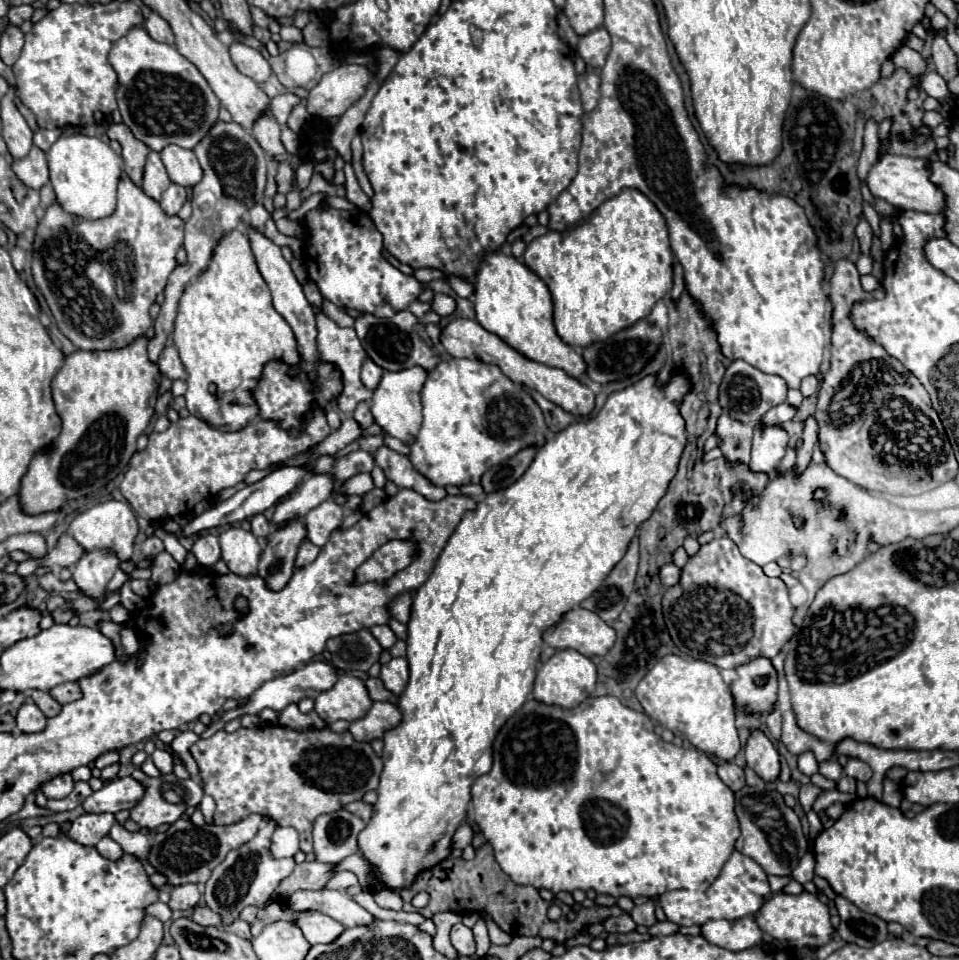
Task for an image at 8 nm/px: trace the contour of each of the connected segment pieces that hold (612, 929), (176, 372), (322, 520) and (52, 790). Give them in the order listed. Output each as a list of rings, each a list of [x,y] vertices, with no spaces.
[[[623,913],[619,917],[607,917],[603,921],[603,927],[607,933],[629,933],[635,931],[635,921],[631,919],[629,913]]]
[[[165,347],[163,353],[159,355],[157,363],[159,363],[159,371],[167,379],[171,379],[171,381],[175,381],[175,379],[187,379],[187,371],[185,371],[185,367],[183,367],[175,347]]]
[[[331,499],[325,501],[323,505],[311,509],[311,513],[307,513],[307,517],[305,517],[307,539],[313,545],[323,547],[327,543],[331,531],[341,525],[341,519],[343,519],[343,509],[341,509],[341,505],[337,505]]]
[[[69,773],[57,775],[57,777],[49,779],[47,783],[43,783],[41,791],[47,799],[63,799],[73,791],[73,779],[71,779]]]

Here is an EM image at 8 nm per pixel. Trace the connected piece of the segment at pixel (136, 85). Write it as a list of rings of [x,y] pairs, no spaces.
[[[137,25],[127,35],[123,35],[119,41],[115,41],[109,51],[109,63],[119,77],[117,103],[119,103],[123,123],[149,149],[161,151],[163,145],[171,145],[171,143],[185,147],[185,149],[193,149],[203,139],[203,133],[207,133],[207,129],[211,129],[211,125],[219,119],[217,115],[219,99],[207,85],[205,77],[197,71],[197,67],[191,61],[187,61],[183,55],[179,55],[179,51],[173,45],[151,39],[145,27]]]

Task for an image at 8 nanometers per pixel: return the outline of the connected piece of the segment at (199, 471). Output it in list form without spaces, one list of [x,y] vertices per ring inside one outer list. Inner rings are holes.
[[[315,407],[305,421],[305,429],[299,437],[291,437],[283,429],[279,429],[273,421],[263,421],[261,417],[255,417],[253,421],[247,423],[247,427],[239,431],[225,431],[221,433],[219,429],[209,427],[205,421],[189,415],[187,419],[179,419],[177,423],[171,423],[171,427],[165,433],[151,433],[149,435],[149,445],[145,451],[135,453],[129,461],[129,469],[121,481],[121,493],[133,507],[133,511],[153,523],[161,523],[165,519],[173,519],[177,515],[189,513],[199,501],[217,495],[223,489],[235,487],[241,483],[251,469],[267,469],[273,463],[283,463],[289,457],[295,457],[313,445],[321,443],[327,435],[331,433],[331,427],[325,421],[325,413]]]

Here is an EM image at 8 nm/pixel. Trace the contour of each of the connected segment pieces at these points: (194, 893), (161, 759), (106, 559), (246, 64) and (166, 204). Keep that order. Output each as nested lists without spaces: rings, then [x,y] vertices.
[[[179,885],[179,887],[173,887],[171,889],[171,899],[169,899],[169,907],[171,909],[193,909],[197,903],[199,903],[199,897],[201,897],[201,889],[199,885]]]
[[[155,749],[155,753],[151,755],[151,759],[153,759],[155,767],[157,767],[163,775],[173,773],[173,757],[171,757],[171,753],[167,753],[167,751],[163,751],[163,749]]]
[[[111,549],[87,551],[73,567],[73,579],[89,597],[101,597],[107,581],[119,567],[119,557]]]
[[[235,41],[229,47],[229,55],[231,55],[235,67],[243,75],[251,77],[255,83],[263,83],[263,81],[267,81],[271,77],[271,67],[269,67],[267,59],[257,49],[247,47],[247,45]]]
[[[171,183],[169,189],[163,193],[161,197],[161,207],[167,215],[177,215],[177,211],[181,209],[181,205],[187,201],[187,191],[185,187],[177,185],[177,183]]]

